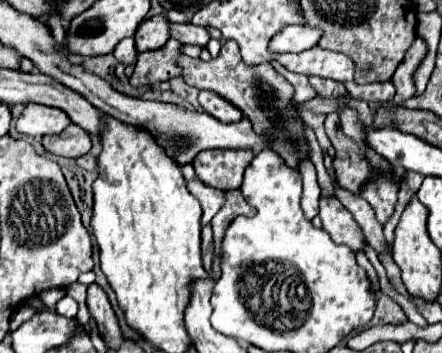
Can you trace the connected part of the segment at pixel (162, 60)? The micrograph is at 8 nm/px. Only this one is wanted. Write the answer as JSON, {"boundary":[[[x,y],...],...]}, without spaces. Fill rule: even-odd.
{"boundary":[[[171,38],[163,48],[151,50],[151,52],[141,52],[131,76],[133,86],[143,86],[143,84],[159,84],[165,82],[167,78],[179,76],[181,66],[177,64],[177,58],[183,54],[181,52],[183,44]]]}

